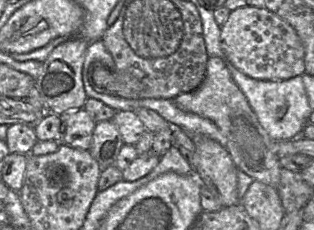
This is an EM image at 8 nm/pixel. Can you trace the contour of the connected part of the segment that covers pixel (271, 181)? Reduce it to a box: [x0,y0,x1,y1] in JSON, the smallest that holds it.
[173,57,281,189]

